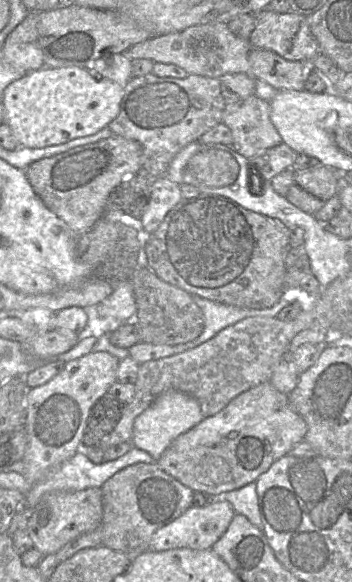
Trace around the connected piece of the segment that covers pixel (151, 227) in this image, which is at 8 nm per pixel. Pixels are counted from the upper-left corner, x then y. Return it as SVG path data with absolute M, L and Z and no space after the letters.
M165 177L153 179L150 199L146 211L141 217L141 223L146 232L154 232L167 213L183 200L179 185Z

